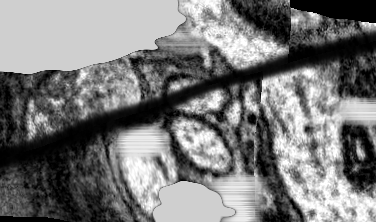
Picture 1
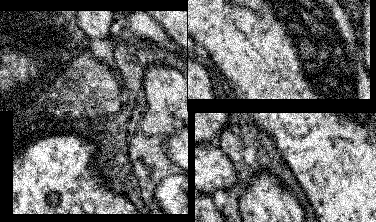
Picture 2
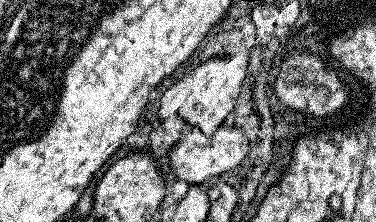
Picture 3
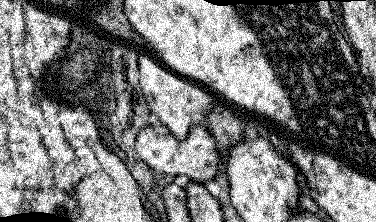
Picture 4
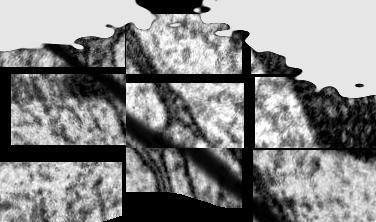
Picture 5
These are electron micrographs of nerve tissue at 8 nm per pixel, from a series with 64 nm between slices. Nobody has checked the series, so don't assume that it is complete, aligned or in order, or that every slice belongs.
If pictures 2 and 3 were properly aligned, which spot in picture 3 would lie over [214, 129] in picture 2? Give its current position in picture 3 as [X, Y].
[183, 122]

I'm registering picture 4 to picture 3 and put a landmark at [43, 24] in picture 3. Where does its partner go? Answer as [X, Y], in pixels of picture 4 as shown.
[312, 46]

